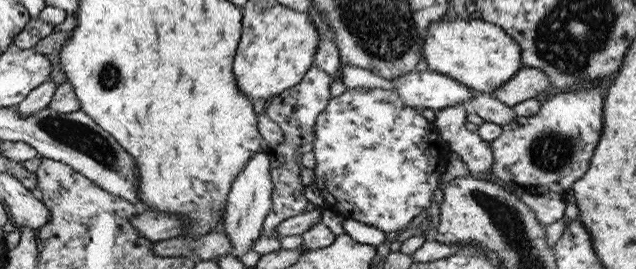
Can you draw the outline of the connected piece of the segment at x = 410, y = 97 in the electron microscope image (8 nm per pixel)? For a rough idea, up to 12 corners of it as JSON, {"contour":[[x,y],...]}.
{"contour":[[437,71],[393,80],[409,107],[439,111],[477,93]]}

